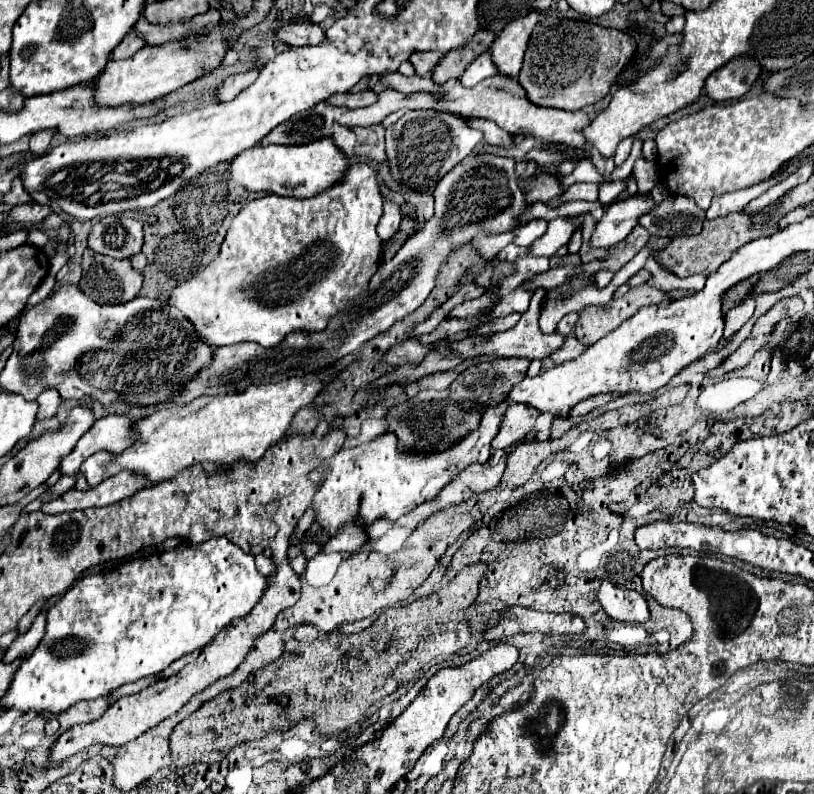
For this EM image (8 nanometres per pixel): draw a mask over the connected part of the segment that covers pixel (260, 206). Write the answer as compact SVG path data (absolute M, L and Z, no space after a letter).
M352 164L340 182L312 198L296 200L266 194L250 200L232 220L216 260L200 274L176 286L170 304L176 306L194 324L200 338L212 346L238 342L276 346L296 330L320 332L348 302L368 288L372 274L378 270L382 240L376 234L376 226L382 214L384 196L376 172L368 164Z

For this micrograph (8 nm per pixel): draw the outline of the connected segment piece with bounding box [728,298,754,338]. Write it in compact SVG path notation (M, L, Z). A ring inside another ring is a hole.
M752 298L744 300L740 306L736 306L728 312L728 338L734 336L746 324L746 320L752 316L752 312L754 312L754 300Z

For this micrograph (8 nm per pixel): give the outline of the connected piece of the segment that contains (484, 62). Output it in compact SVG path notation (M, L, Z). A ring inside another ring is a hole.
M484 52L484 54L480 54L480 56L464 70L464 74L460 76L460 82L462 82L464 86L476 86L478 82L482 82L484 78L488 78L488 76L492 76L492 74L498 74L498 68L496 68L496 64L492 62L492 54L490 54L490 52Z

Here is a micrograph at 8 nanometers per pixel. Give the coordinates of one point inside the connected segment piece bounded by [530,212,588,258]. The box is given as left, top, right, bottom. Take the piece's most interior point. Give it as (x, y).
(559, 231)

